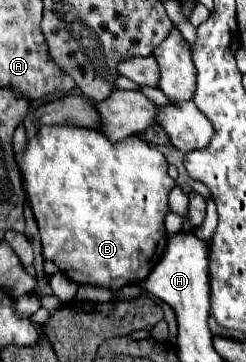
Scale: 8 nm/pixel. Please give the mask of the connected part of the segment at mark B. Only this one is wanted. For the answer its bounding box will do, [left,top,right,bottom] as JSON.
[19,125,175,291]

